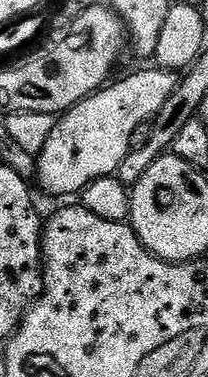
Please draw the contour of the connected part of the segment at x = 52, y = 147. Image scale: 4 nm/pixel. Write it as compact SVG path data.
M161 67L153 68L130 73L127 77L119 76L113 83L99 89L91 97L86 97L57 118L44 151L36 157L38 164L36 185L39 185L48 196L70 197L73 193L75 196L81 194L82 190L87 189L96 179L117 174L122 160L132 152L136 129L157 118L158 112L164 107L164 103L168 103L168 99L172 99L172 91L176 91L178 86L180 77L177 72Z

